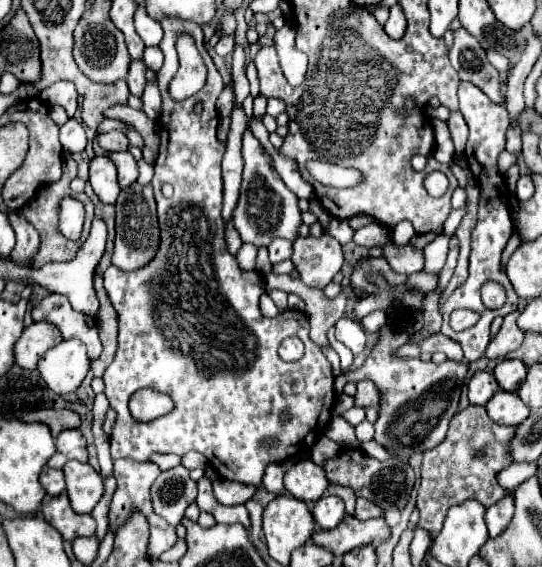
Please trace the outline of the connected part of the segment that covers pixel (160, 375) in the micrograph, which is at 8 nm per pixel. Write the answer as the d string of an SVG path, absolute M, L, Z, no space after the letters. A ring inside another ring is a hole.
M162 17L160 21L164 37L160 49L164 53L164 63L158 75L158 87L162 95L162 113L158 117L160 133L160 155L154 167L154 195L158 203L158 225L160 225L160 245L156 255L142 269L122 271L114 265L106 269L106 291L118 313L118 351L114 361L104 371L104 393L110 401L110 407L116 411L116 425L110 435L112 459L130 457L134 461L150 461L154 453L174 453L184 455L190 450L202 453L214 471L228 481L238 481L242 485L260 487L264 467L274 461L284 461L304 449L310 449L312 443L324 433L336 399L334 375L330 363L322 351L308 337L308 321L302 311L282 311L274 319L264 319L258 309L258 299L264 293L262 277L258 271L242 271L234 261L234 255L228 253L224 243L224 221L222 221L222 175L220 161L224 155L224 143L218 141L218 111L216 99L224 89L224 81L212 63L212 57L204 45L202 27L194 21L182 21L180 17ZM178 33L190 33L196 39L198 51L204 57L208 67L206 85L186 101L170 101L166 97L166 85L178 71L176 55L176 37ZM202 101L204 111L196 115L192 111L194 103ZM170 299L180 305L186 303L190 309L190 323L176 323L178 335L188 335L190 339L170 339L174 335L170 325ZM286 337L300 337L306 345L306 353L296 363L284 363L276 349ZM138 389L156 389L170 395L176 403L176 409L164 417L158 417L148 423L136 421L128 411L128 399ZM280 415L288 415L288 421L282 421ZM264 439L274 439L272 447L264 445Z

